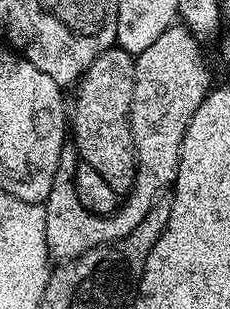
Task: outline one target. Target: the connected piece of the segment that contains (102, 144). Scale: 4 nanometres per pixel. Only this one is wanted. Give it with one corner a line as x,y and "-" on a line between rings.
118,45
106,49
80,76
74,89
76,104
70,107
70,139
77,156
83,166
99,173
118,197
127,196
136,180
136,146
130,121
135,64
133,55

